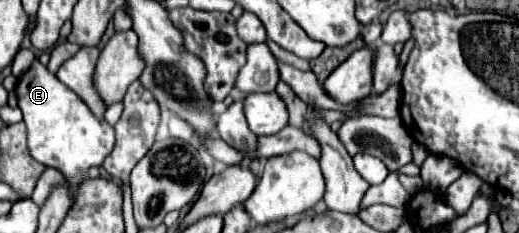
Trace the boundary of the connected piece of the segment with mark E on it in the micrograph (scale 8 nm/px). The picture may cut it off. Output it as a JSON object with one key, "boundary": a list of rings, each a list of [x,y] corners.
{"boundary":[[[36,59],[34,65],[18,79],[16,85],[18,107],[24,113],[24,123],[28,129],[28,151],[46,167],[56,167],[70,183],[70,197],[76,199],[82,181],[90,167],[100,167],[106,155],[114,147],[114,127],[104,119],[96,119],[88,105],[72,93],[56,75]]]}

